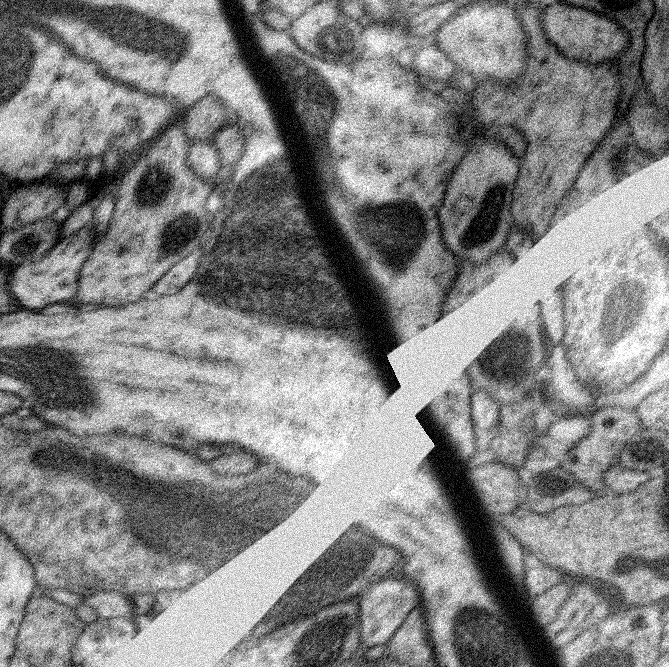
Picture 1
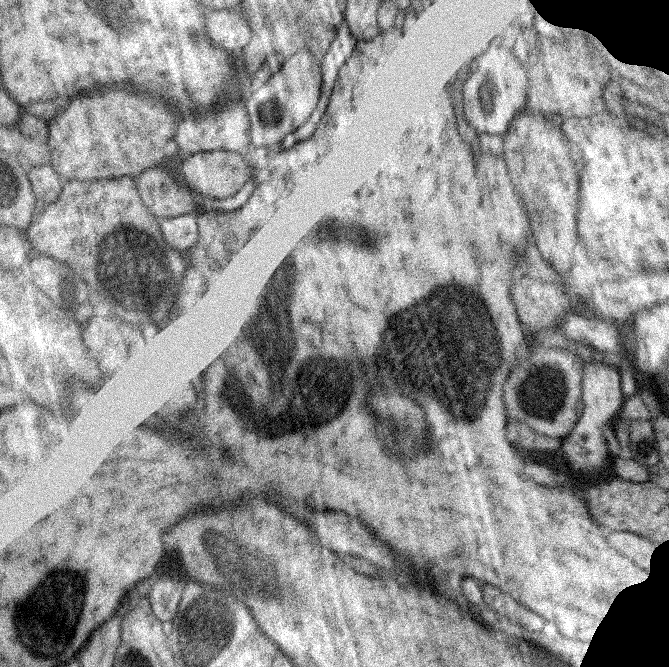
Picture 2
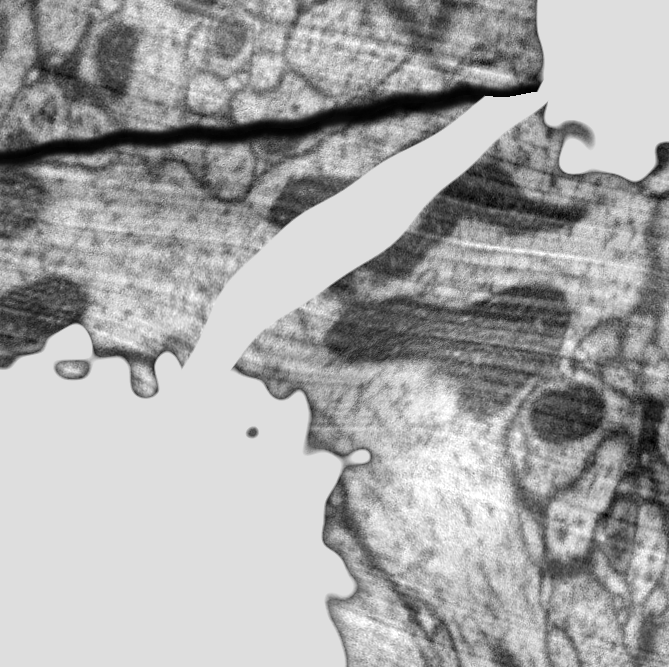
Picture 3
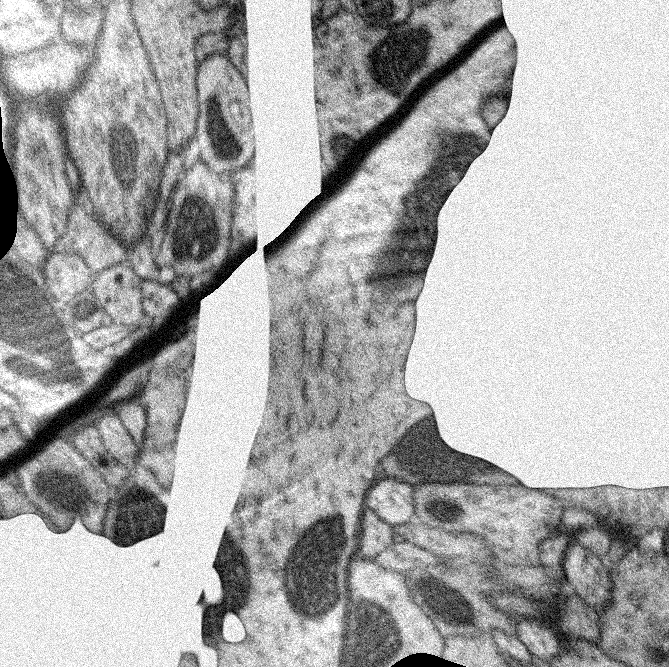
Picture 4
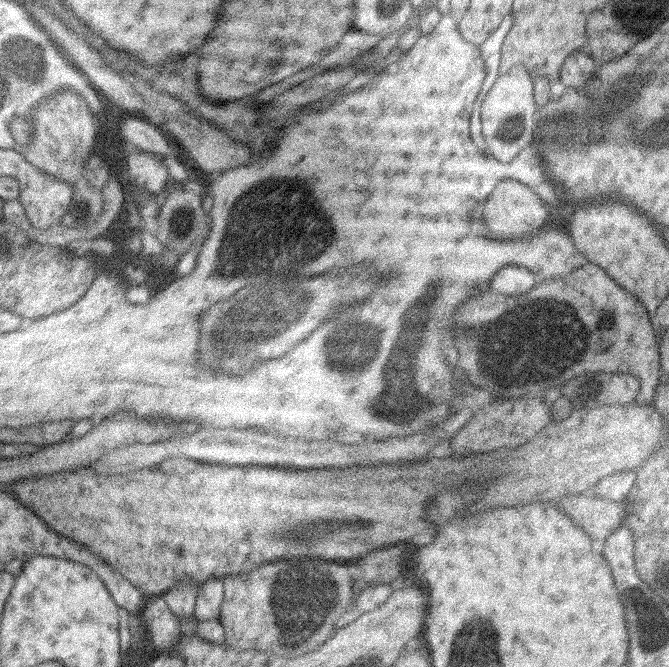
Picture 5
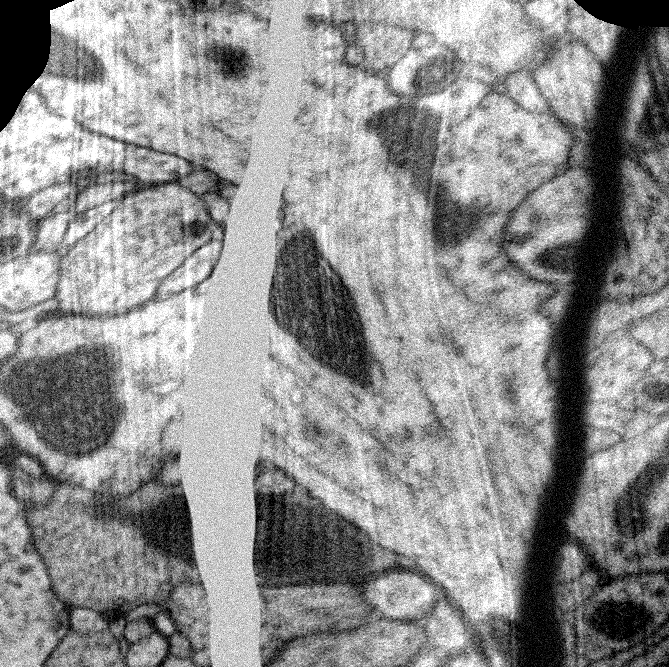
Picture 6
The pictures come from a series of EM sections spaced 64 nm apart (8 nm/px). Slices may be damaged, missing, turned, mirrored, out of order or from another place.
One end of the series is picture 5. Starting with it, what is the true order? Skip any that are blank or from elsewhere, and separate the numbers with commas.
5, 2, 3, 1, 4, 6

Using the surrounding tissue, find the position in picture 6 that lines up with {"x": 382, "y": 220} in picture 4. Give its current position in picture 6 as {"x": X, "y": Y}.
{"x": 393, "y": 361}

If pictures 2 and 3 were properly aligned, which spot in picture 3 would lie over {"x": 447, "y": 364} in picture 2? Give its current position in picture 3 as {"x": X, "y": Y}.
{"x": 504, "y": 354}

